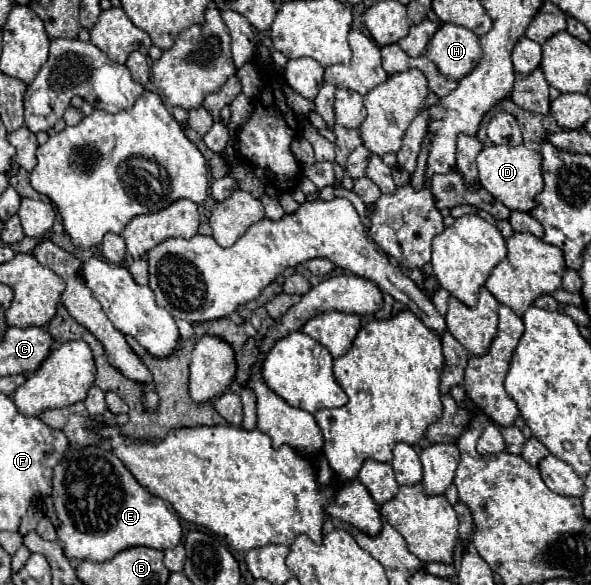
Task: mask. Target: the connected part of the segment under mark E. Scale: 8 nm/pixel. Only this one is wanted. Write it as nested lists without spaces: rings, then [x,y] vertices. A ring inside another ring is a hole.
[[[86,446],[82,450],[70,450],[64,456],[64,460],[54,468],[52,488],[54,488],[52,490],[54,508],[62,522],[62,526],[58,528],[58,540],[64,546],[66,558],[106,562],[106,560],[112,560],[118,552],[134,546],[168,550],[180,544],[182,526],[180,526],[178,514],[172,512],[164,500],[148,494],[128,472],[128,468],[106,448]]]

